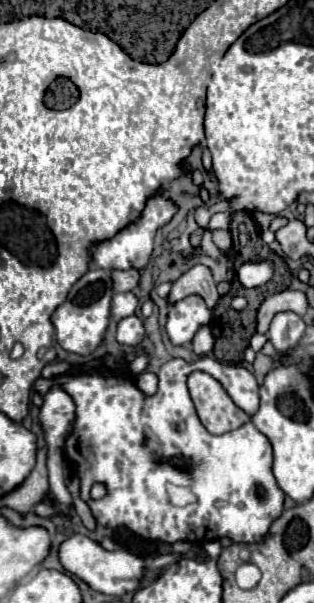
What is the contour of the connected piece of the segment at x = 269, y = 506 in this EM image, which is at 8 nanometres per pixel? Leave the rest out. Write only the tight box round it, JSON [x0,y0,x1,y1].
[34,357,284,545]

